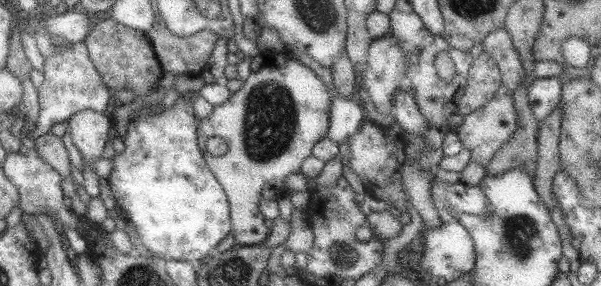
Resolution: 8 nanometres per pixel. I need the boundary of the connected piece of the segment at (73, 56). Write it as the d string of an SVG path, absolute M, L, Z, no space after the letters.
M83 41L66 47L52 47L52 49L55 53L44 59L42 69L44 79L37 88L39 114L37 124L28 133L31 139L49 132L53 124L67 120L77 111L91 109L103 113L112 93L95 70Z

